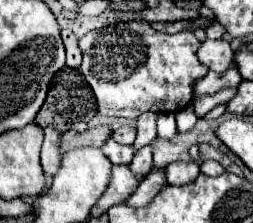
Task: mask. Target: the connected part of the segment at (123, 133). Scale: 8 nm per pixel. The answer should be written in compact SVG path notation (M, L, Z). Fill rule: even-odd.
M122 126L118 130L114 130L112 138L123 145L133 145L136 138L136 129L130 128L130 126Z

